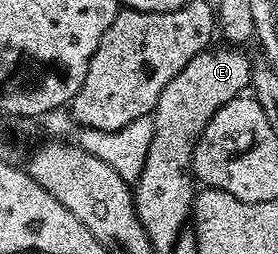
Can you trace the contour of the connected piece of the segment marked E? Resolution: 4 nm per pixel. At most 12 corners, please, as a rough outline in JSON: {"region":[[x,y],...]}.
{"region":[[211,45],[160,93],[133,188],[147,233],[179,232],[194,140],[251,86],[241,46]]}

